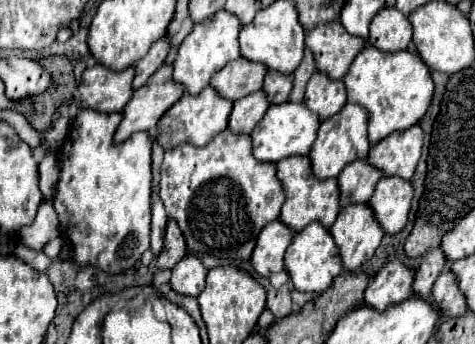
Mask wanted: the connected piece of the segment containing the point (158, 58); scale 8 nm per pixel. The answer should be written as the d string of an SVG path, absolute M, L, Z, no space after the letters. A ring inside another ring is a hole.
M168 36L160 38L160 40L156 40L156 42L152 44L152 48L148 50L148 54L136 64L134 88L140 88L140 86L164 64L166 56L170 54L170 48L172 48L172 44L170 44L170 38L168 38Z

